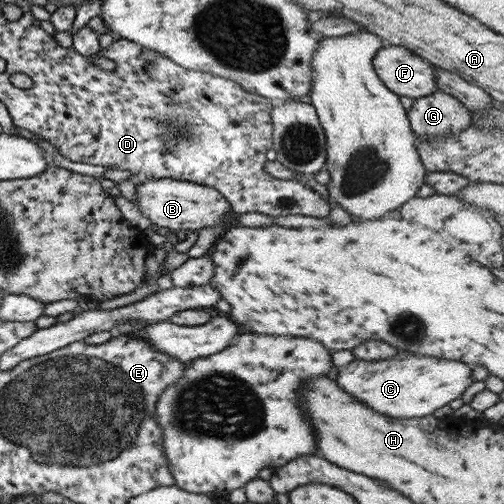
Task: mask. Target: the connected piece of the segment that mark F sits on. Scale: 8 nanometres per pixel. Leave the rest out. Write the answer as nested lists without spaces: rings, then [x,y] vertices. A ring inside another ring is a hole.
[[[385,44],[372,65],[383,86],[397,96],[416,99],[438,90],[435,67],[405,47]]]

